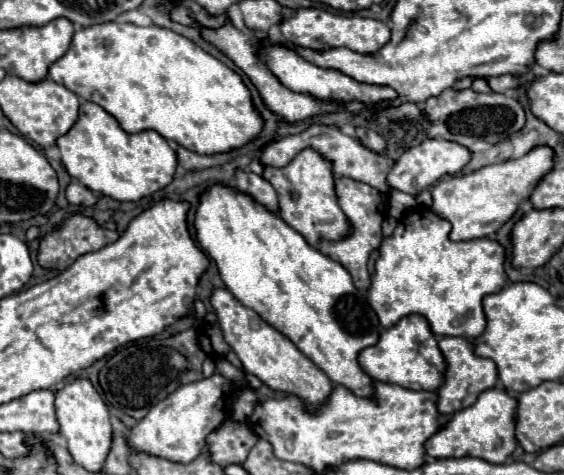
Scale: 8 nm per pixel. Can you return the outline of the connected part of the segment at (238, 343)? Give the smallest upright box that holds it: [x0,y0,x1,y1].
[210,288,332,410]

